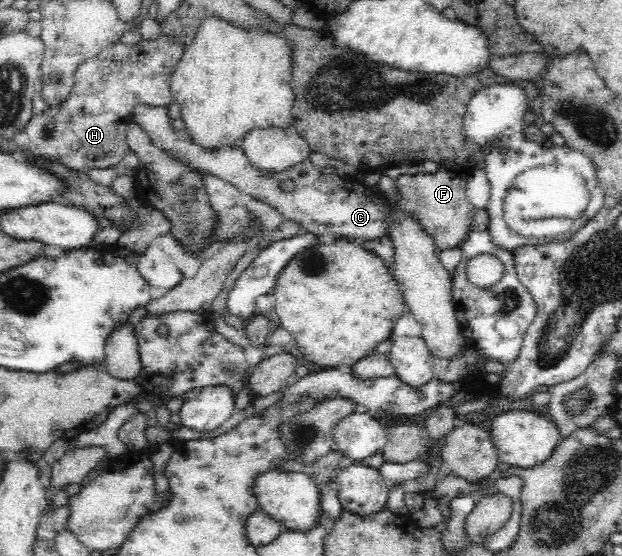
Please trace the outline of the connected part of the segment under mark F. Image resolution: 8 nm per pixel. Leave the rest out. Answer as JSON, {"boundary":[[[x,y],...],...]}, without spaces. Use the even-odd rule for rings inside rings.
{"boundary":[[[443,162],[435,174],[425,172],[403,174],[394,181],[398,187],[398,204],[433,238],[435,248],[447,250],[460,246],[470,233],[471,222],[476,208],[469,203],[466,195],[470,169],[462,164]]]}

